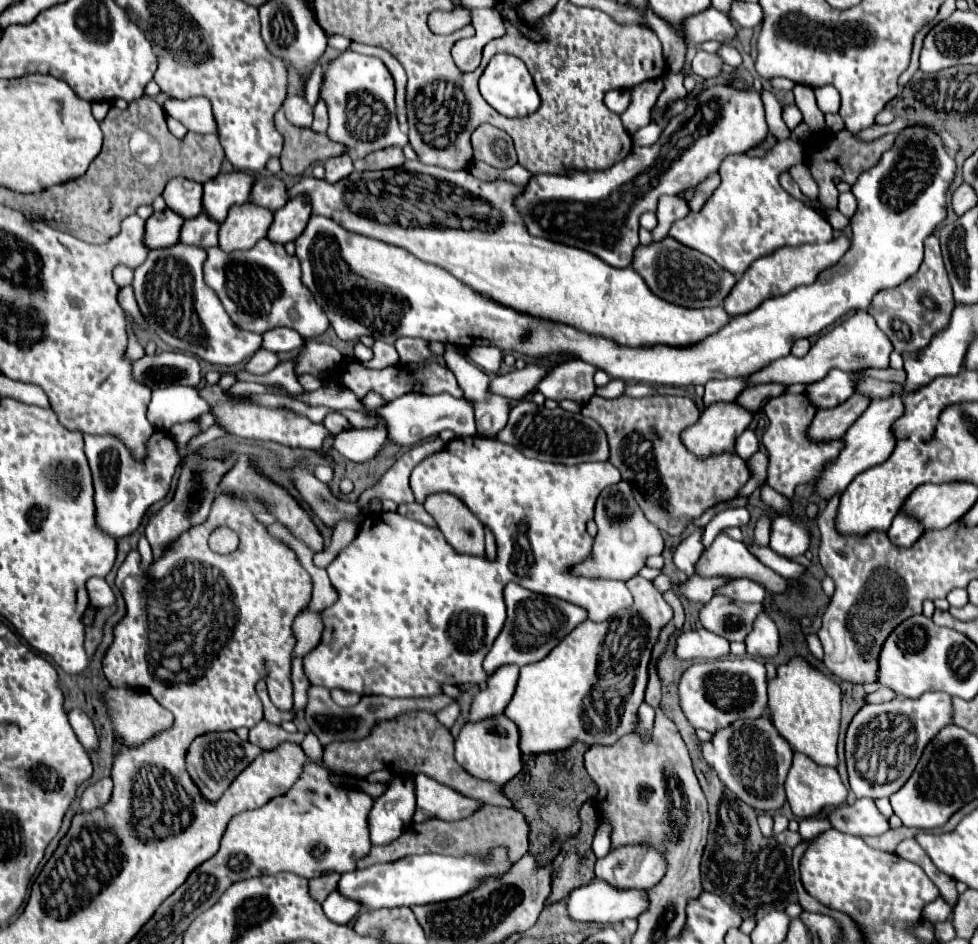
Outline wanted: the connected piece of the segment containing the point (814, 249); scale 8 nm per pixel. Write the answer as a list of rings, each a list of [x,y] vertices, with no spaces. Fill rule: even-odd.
[[[838,235],[828,243],[816,245],[816,243],[806,243],[806,245],[784,245],[780,249],[776,249],[776,253],[766,255],[756,259],[748,271],[740,277],[740,281],[734,285],[732,293],[728,295],[728,299],[724,301],[724,309],[728,315],[742,315],[748,313],[752,309],[756,309],[762,301],[770,299],[770,297],[780,297],[788,291],[792,291],[798,285],[810,285],[820,271],[836,265],[844,253],[850,249],[850,237],[848,235]],[[728,305],[728,307],[726,307]]]

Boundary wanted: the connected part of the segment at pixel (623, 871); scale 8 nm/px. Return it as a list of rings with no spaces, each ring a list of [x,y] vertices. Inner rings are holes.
[[[648,843],[622,845],[610,849],[606,857],[596,859],[596,877],[626,889],[650,889],[664,877],[664,873],[664,851],[658,851]]]

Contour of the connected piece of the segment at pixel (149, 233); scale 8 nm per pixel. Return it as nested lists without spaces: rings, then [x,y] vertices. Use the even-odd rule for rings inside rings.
[[[156,211],[148,221],[146,221],[146,245],[148,249],[162,249],[168,245],[176,245],[180,241],[180,227],[184,219],[172,211]]]

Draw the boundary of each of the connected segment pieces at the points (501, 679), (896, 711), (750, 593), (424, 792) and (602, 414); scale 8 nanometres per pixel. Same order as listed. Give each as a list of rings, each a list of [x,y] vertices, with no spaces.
[[[502,665],[488,677],[488,687],[474,697],[470,721],[480,721],[480,717],[490,717],[502,713],[510,703],[516,683],[518,683],[520,667]]]
[[[924,693],[924,697],[920,699],[896,697],[894,701],[888,703],[864,705],[854,715],[846,733],[846,765],[848,765],[850,789],[856,793],[858,799],[860,797],[880,799],[894,795],[910,779],[926,743],[948,723],[952,723],[952,705],[948,693]]]
[[[736,579],[732,585],[728,585],[728,589],[720,589],[718,595],[728,595],[732,599],[740,599],[746,603],[762,603],[766,597],[766,591],[764,587],[760,587],[750,579]]]
[[[424,773],[416,775],[416,797],[418,801],[416,801],[414,823],[426,821],[426,819],[458,821],[458,819],[470,817],[480,807],[484,807],[482,801],[466,797]]]
[[[590,397],[582,407],[584,417],[598,421],[608,435],[610,463],[632,485],[634,497],[648,521],[668,535],[680,535],[688,523],[698,519],[718,501],[732,499],[750,479],[746,461],[736,453],[710,455],[706,459],[688,453],[680,433],[692,425],[692,413],[700,413],[688,397],[642,397],[618,399]]]

